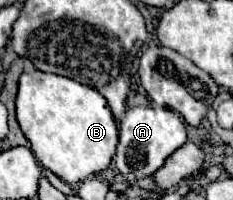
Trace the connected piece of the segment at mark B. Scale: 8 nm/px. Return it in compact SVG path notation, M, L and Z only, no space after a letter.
M33 71L23 73L17 93L17 121L31 143L35 159L65 183L79 183L111 165L119 143L117 121L105 97L69 77Z

